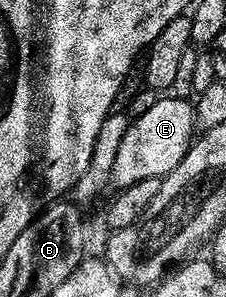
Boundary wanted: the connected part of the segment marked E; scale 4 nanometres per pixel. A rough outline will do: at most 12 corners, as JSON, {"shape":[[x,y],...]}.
{"shape":[[155,98],[124,133],[121,189],[162,179],[195,138],[190,99]]}

